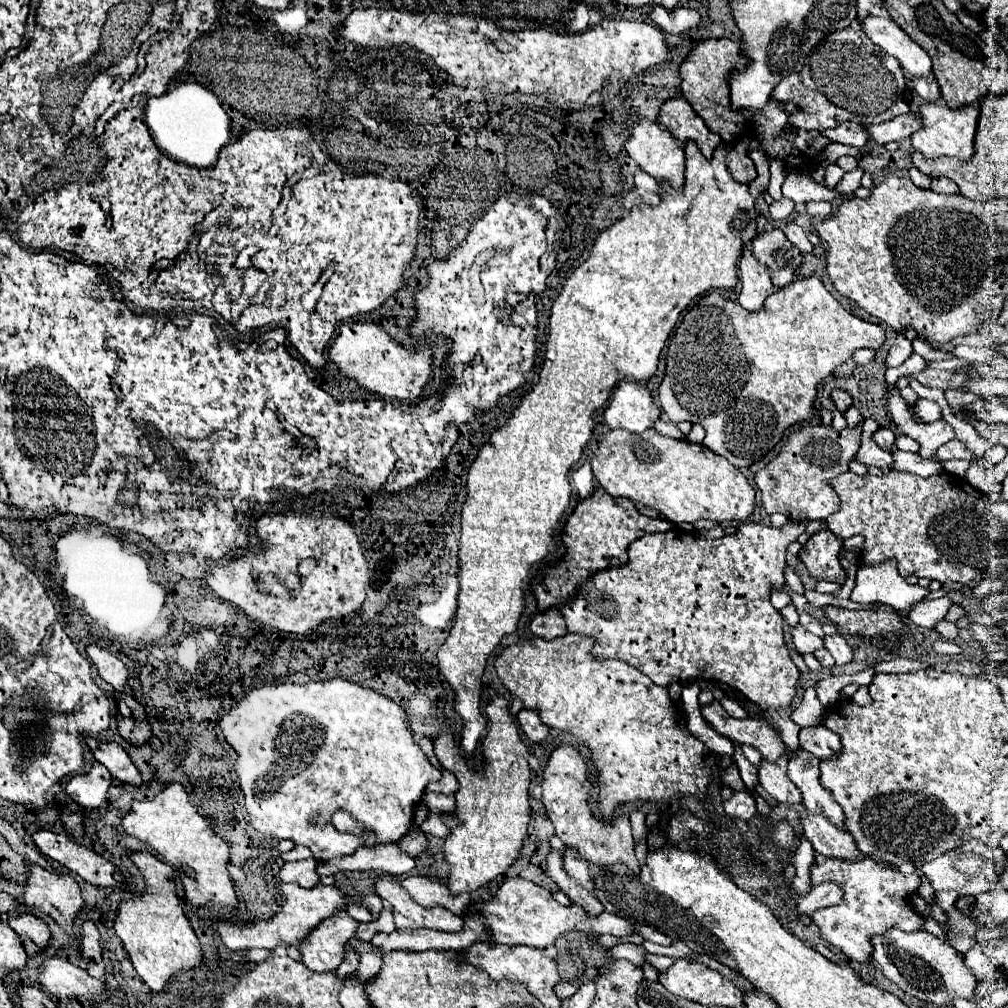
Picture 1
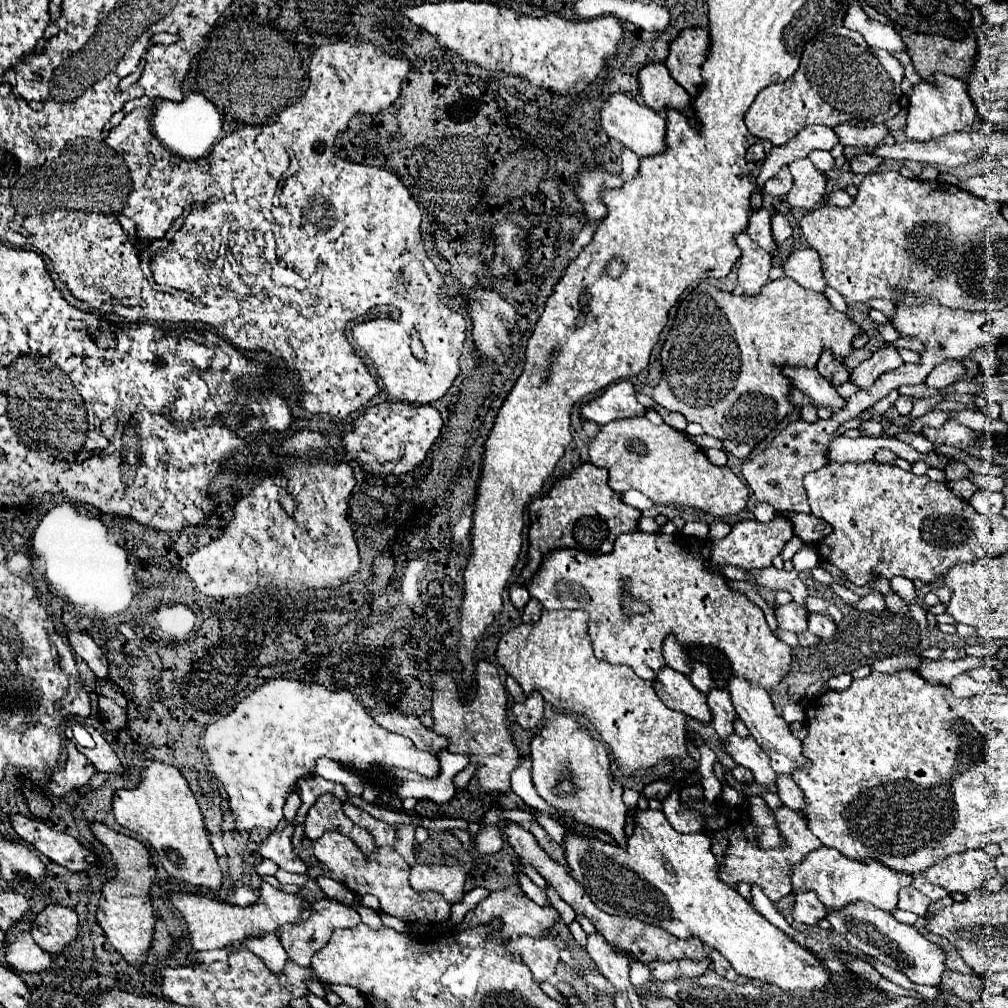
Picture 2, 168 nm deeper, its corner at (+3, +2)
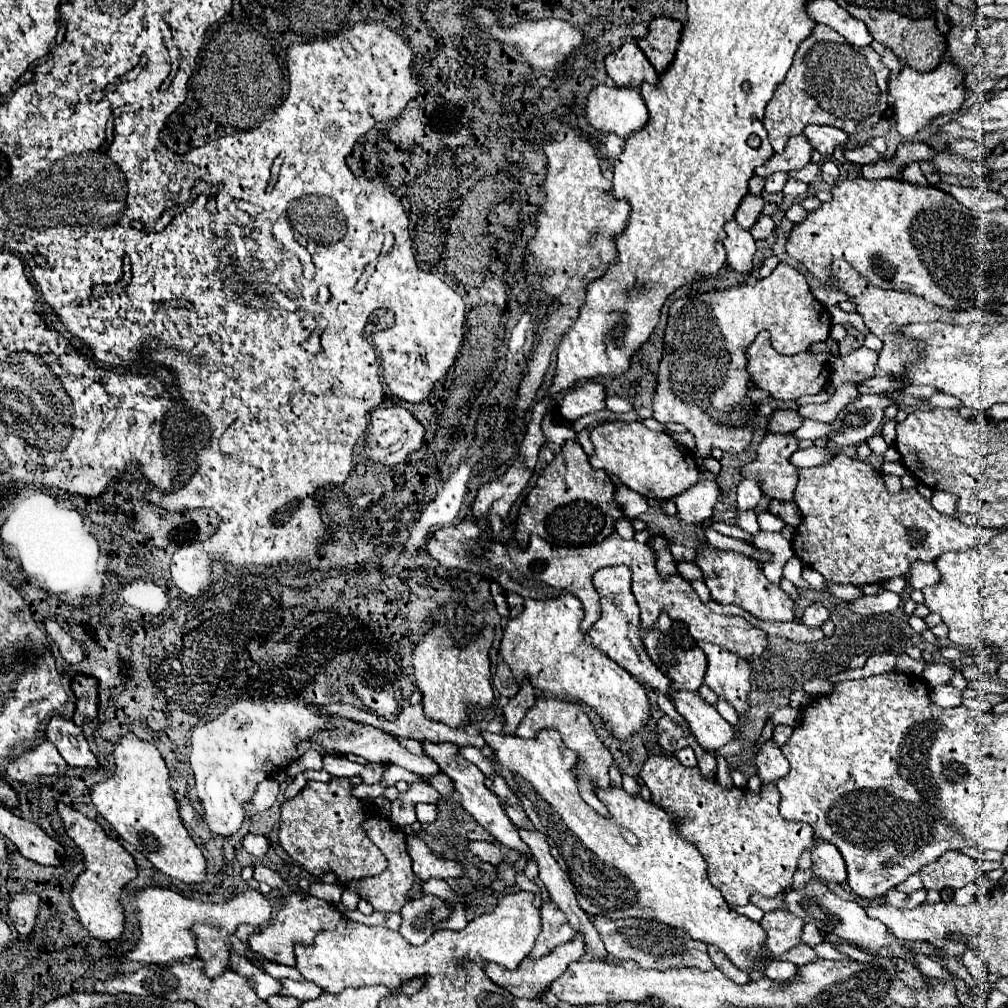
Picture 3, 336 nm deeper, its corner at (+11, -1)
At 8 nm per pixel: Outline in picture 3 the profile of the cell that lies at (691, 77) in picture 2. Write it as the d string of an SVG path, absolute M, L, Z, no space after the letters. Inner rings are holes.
M658 17L650 23L650 33L646 39L638 39L638 47L646 53L648 61L654 65L654 69L662 75L666 71L666 67L670 67L674 55L676 55L676 47L678 47L678 39L682 35L682 23L676 19L668 19L668 17Z

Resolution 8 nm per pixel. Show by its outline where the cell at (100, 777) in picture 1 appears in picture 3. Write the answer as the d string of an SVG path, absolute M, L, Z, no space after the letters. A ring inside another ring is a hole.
M44 741L36 745L34 749L26 751L22 757L12 761L8 765L8 775L14 781L20 783L30 783L38 777L50 777L50 775L60 775L68 769L64 759L58 755L56 747L50 741Z

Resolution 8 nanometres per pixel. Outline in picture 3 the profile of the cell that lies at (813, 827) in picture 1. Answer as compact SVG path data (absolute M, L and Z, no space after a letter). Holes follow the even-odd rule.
M774 741L766 743L756 757L756 767L758 767L758 777L762 779L764 785L768 783L778 783L788 773L788 761L782 755L782 751L774 745Z

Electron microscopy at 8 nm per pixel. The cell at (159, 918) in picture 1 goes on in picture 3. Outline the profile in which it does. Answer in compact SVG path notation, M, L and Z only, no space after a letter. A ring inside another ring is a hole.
M58 803L58 813L64 821L66 833L74 839L74 843L82 849L86 857L86 869L72 887L72 905L78 913L78 919L94 939L104 943L118 939L124 931L124 919L126 919L124 909L120 907L120 895L122 895L122 889L138 875L136 861L118 841L104 835L102 827L96 821L88 819L80 811L64 803Z

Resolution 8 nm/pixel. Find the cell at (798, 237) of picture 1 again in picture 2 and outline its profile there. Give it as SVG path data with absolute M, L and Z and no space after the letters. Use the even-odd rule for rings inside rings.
M774 214L772 216L772 238L776 242L784 242L790 236L792 236L792 228L790 228L788 220L782 214Z

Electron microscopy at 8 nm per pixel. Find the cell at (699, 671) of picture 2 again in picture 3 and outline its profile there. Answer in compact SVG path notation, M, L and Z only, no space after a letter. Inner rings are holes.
M656 627L644 637L644 647L656 667L668 675L676 687L698 691L704 683L706 655L700 647L680 649L670 635L662 635Z

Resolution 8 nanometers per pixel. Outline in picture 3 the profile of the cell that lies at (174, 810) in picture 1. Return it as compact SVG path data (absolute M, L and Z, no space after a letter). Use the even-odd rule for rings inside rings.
M132 733L122 735L114 747L116 773L112 779L92 787L90 797L98 813L130 845L138 847L144 857L164 875L188 885L206 881L206 859L188 835L180 815L178 801L170 787L170 775L158 749Z

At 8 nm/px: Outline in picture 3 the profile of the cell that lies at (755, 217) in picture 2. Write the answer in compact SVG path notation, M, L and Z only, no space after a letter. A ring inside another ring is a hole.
M746 195L746 197L742 199L736 215L734 215L736 223L738 223L740 227L744 227L744 229L752 229L754 223L756 223L756 219L758 219L760 213L762 213L762 205L764 205L764 203L762 203L762 197Z

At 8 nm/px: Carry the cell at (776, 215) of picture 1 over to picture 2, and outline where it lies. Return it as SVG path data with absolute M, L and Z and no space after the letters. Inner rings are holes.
M788 166L780 169L780 174L772 176L766 184L764 184L764 192L768 192L770 196L774 198L780 198L780 196L786 196L790 192L790 188L793 186L793 177L788 170Z

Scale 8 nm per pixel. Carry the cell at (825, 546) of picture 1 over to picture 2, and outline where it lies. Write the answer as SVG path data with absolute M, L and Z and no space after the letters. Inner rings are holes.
M784 512L786 520L792 522L794 534L800 536L806 544L814 544L820 538L824 538L830 532L830 526L824 524L824 520L816 518L814 514L796 514L796 512Z

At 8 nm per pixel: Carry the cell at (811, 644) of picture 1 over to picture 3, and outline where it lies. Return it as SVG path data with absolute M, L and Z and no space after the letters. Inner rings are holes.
M698 547L696 551L700 553L696 565L702 569L706 585L718 603L722 603L722 605L734 603L764 621L796 621L794 601L780 587L772 585L764 577L764 573L762 573L762 569L758 569L756 561L744 557L742 553L718 551L714 547Z

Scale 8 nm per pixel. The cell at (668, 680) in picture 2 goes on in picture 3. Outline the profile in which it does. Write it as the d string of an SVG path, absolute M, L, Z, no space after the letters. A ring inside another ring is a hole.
M624 565L604 567L594 573L592 581L596 585L596 591L600 593L600 605L602 605L602 615L590 629L592 643L600 651L604 651L612 661L616 661L620 667L624 667L638 683L652 687L668 697L668 687L672 687L672 681L652 663L652 659L648 659L648 653L644 651L644 645L642 645L642 635L638 631L640 609L638 609L636 597L630 587L630 569Z

